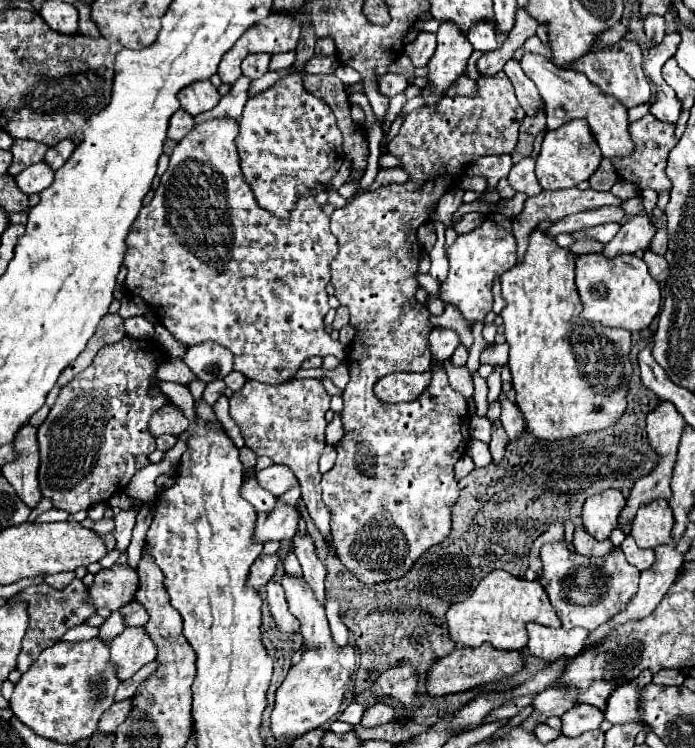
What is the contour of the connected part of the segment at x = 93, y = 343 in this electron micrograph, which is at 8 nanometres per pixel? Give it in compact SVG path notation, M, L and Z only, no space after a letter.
M107 314L107 316L101 320L99 328L95 330L95 336L89 340L87 348L79 354L79 360L75 360L69 368L65 368L65 370L61 372L61 376L59 376L57 384L61 387L69 384L69 382L71 382L71 378L75 378L79 372L83 372L83 370L85 370L85 368L93 362L93 358L95 358L97 350L99 350L103 344L117 342L117 340L121 340L123 336L125 336L123 320L121 320L117 314Z

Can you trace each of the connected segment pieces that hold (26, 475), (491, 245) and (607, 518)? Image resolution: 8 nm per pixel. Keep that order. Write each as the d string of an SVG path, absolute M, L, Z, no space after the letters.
M27 424L19 430L19 436L13 442L17 458L7 462L1 470L3 476L11 482L17 496L29 506L35 508L41 500L39 492L39 442L37 442L37 428Z
M491 214L491 220L485 220L473 232L457 236L455 244L447 250L447 258L449 258L449 276L441 284L441 298L445 302L455 304L469 322L483 320L487 312L491 312L491 306L493 306L493 292L491 292L493 280L499 278L503 272L507 272L507 268L513 268L517 262L517 244L515 244L515 238L511 236L511 220L501 214Z
M607 490L587 498L581 516L583 528L595 540L609 538L609 532L617 526L617 518L623 506L625 506L625 496L619 490Z

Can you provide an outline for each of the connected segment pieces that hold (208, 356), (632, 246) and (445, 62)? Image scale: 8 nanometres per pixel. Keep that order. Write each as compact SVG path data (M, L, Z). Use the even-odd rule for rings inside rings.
M203 342L191 346L183 358L183 362L203 380L213 382L225 378L233 370L233 354L217 344L217 342Z
M647 214L631 216L621 224L621 230L615 234L615 238L609 244L605 244L603 256L615 258L619 254L635 254L637 250L643 250L645 246L649 246L649 242L655 236L655 230L657 228L653 226Z
M441 24L437 30L437 50L429 60L429 88L423 88L423 94L429 96L429 106L437 104L445 90L465 72L467 60L473 48L453 24Z

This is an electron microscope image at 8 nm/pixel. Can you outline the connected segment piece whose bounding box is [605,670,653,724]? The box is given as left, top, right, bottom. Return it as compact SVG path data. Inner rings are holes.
M643 670L635 680L629 680L627 684L621 684L619 688L615 688L615 692L611 692L611 696L607 698L605 718L611 724L637 722L639 720L639 714L637 714L639 694L641 694L641 688L651 682L651 678L653 674Z

